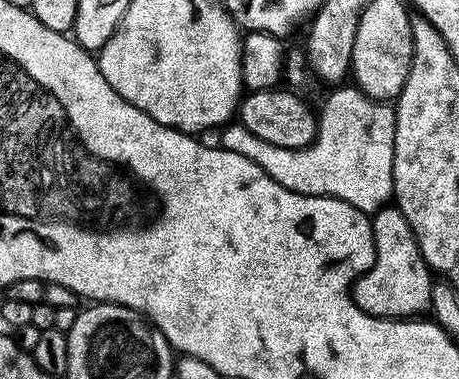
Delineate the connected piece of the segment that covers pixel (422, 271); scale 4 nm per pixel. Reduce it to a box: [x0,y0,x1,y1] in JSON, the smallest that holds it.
[352,205,432,319]

